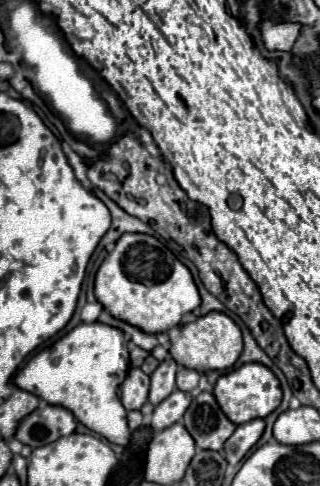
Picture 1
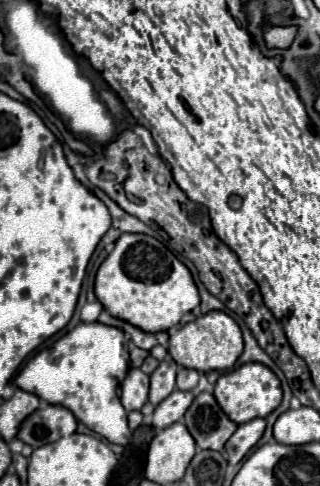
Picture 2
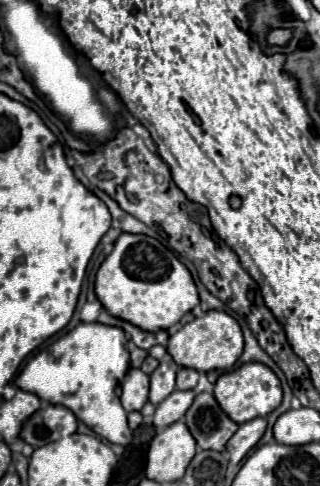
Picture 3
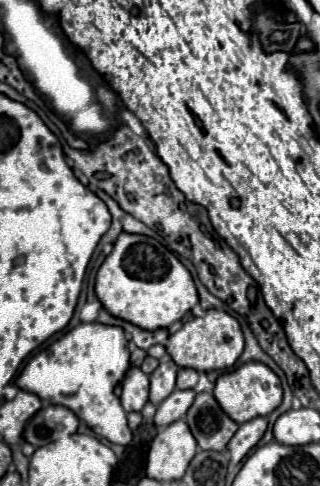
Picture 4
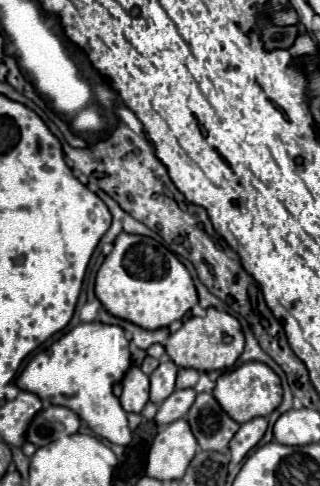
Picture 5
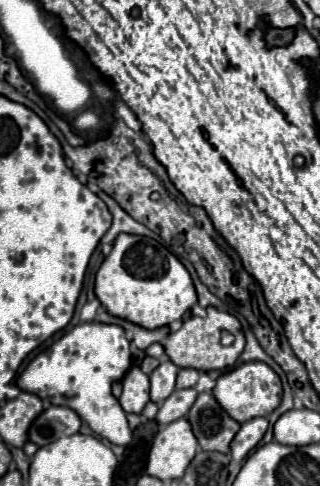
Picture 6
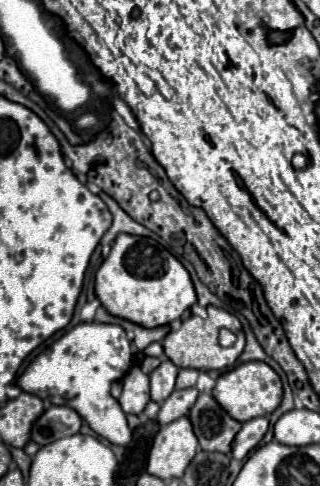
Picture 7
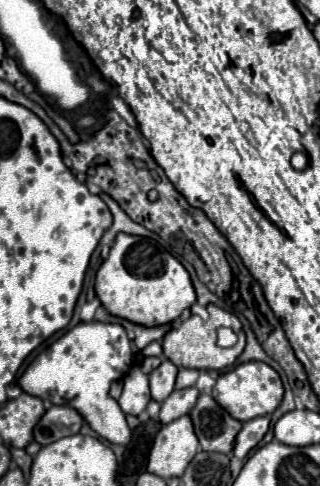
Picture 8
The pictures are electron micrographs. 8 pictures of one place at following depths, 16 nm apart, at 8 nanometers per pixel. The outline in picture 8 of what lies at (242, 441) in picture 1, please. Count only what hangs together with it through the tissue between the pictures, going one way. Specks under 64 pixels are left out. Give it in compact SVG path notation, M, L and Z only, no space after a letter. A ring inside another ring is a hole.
M260 416L260 418L252 418L248 422L244 422L240 434L236 436L236 444L234 444L234 454L238 458L248 456L248 452L264 438L264 434L270 428L270 418L268 416Z

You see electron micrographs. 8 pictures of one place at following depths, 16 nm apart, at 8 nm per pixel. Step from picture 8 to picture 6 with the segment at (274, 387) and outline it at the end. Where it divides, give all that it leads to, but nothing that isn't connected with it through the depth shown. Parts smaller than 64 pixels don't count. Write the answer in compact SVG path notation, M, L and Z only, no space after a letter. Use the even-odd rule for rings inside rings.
M244 362L236 366L234 370L224 372L214 386L214 398L218 404L236 420L236 422L248 422L256 416L268 416L272 414L280 400L282 400L282 382L280 376L264 362Z

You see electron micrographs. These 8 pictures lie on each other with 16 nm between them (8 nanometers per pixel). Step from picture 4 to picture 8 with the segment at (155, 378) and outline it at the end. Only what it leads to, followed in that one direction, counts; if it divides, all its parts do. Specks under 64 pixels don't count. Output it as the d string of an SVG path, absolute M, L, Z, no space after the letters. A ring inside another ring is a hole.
M162 358L162 364L150 374L150 392L152 392L152 400L164 402L164 398L170 396L170 392L174 390L176 372L178 372L178 368L176 368L168 358Z

